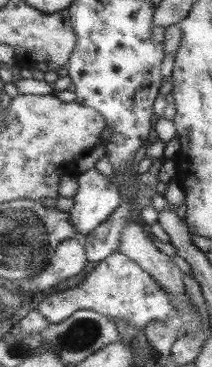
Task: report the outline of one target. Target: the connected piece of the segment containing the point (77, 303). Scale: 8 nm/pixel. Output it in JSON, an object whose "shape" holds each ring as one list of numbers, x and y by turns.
{"shape":[[120,250,104,259,76,287,52,294,38,307,51,324,62,323,80,309,98,311,114,321,126,321,128,325,143,331,150,321,158,319,168,323,172,329,176,329,179,338,186,335,184,318,182,314,178,314,178,308,175,307,170,293,163,289,158,281,155,281,152,274,142,270,138,263,129,259]]}

